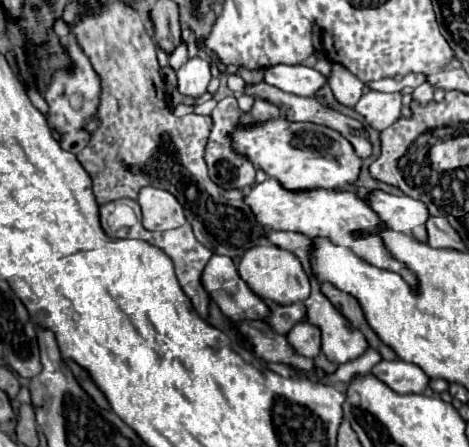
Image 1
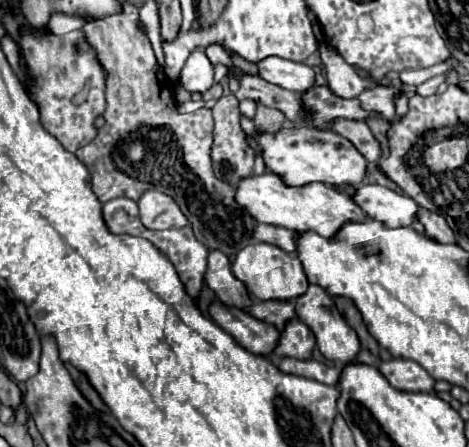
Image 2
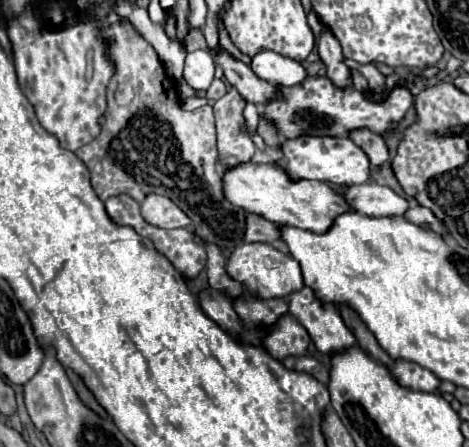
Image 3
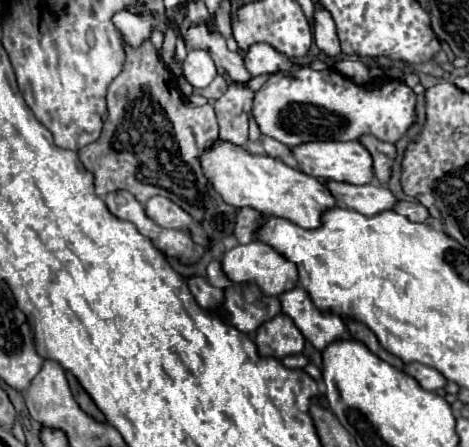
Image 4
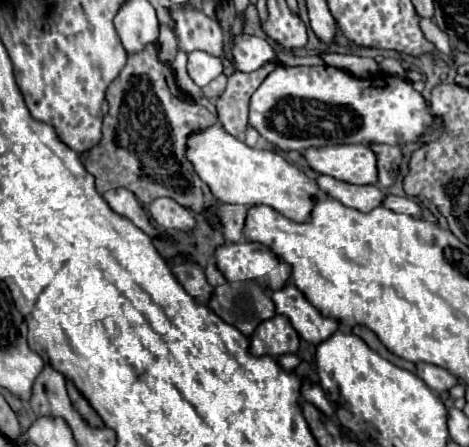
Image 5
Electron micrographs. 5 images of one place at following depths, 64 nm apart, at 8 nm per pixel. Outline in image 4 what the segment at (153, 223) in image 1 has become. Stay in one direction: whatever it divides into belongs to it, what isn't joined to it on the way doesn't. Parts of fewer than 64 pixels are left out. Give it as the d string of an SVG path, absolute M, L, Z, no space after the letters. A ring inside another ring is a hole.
M154 196L152 200L148 200L146 214L162 228L178 228L180 230L194 222L188 212L184 212L178 204L174 204L172 200L168 200L164 196Z

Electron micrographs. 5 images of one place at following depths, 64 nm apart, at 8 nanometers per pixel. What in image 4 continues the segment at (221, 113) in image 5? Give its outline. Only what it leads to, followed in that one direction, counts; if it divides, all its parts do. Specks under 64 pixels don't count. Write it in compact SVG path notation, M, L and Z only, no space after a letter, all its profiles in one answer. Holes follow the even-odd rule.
M268 74L252 76L246 84L230 82L224 96L214 102L222 140L232 140L240 146L248 144L248 114L252 108L252 96L266 80Z

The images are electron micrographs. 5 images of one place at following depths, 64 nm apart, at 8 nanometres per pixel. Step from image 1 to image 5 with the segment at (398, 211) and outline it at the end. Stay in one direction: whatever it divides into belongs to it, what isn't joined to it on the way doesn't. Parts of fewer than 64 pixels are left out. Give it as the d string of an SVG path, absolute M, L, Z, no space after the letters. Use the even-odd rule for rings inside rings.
M326 174L316 176L316 184L320 192L326 192L328 196L340 200L344 206L356 208L360 212L370 212L372 208L380 206L380 200L384 198L384 192L378 186L354 186Z

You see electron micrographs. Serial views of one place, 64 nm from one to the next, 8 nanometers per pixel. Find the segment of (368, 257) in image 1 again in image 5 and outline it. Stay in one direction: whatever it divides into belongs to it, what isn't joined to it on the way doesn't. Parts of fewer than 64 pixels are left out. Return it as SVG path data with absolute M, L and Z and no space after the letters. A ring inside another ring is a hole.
M216 120L212 126L198 128L186 138L186 158L194 166L196 174L204 184L208 184L210 192L226 204L268 204L276 208L280 214L288 216L290 220L308 220L308 212L312 212L312 196L316 196L320 190L316 188L316 182L308 178L304 172L300 172L292 162L288 162L280 152L274 150L258 150L250 148L232 134L224 130L224 126Z

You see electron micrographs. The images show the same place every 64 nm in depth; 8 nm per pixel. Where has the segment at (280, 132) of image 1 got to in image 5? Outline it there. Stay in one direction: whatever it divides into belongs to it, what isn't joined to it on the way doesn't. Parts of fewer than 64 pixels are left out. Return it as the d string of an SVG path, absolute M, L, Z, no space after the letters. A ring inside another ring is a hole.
M366 144L308 148L304 158L318 174L328 174L350 184L378 184L378 158Z

